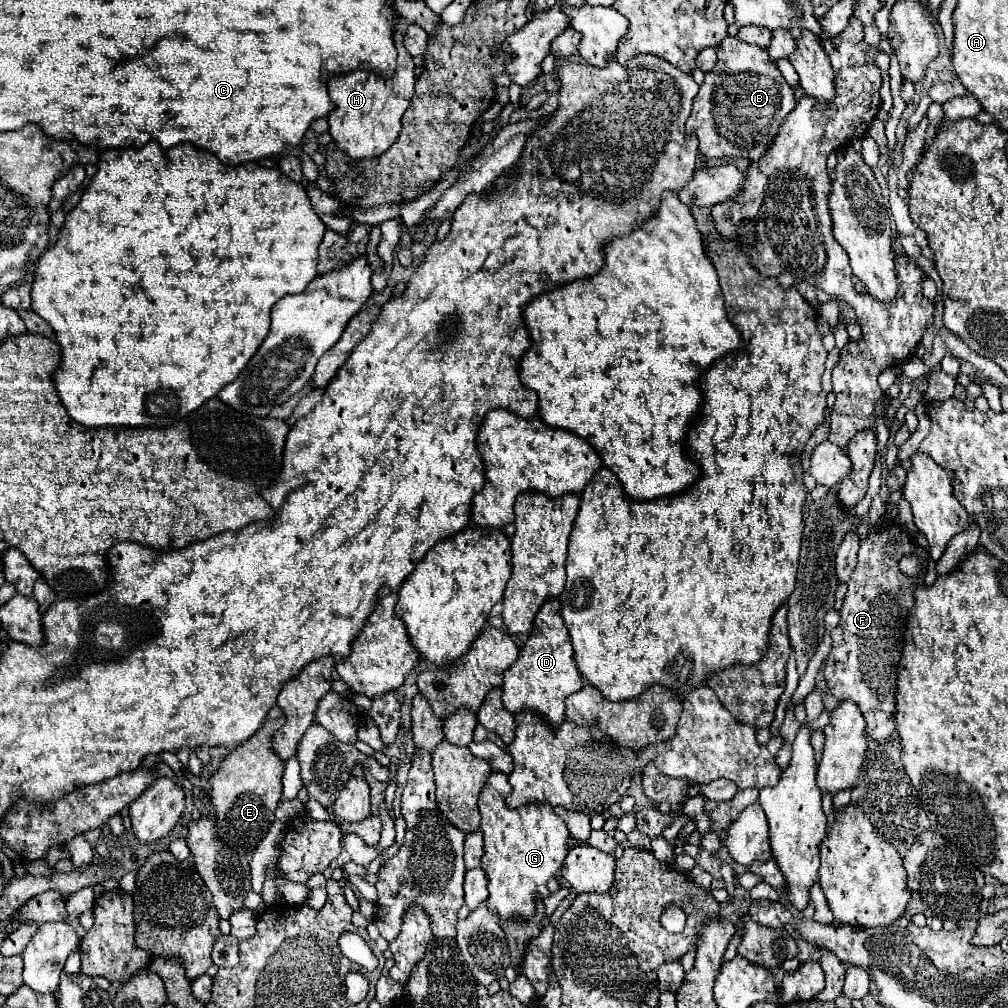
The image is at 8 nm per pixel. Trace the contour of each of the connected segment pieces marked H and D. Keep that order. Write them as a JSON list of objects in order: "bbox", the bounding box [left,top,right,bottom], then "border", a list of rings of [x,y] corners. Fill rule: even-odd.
[{"bbox":[328,30,416,162],"border":[[[400,30],[394,32],[394,44],[398,50],[398,68],[392,78],[382,78],[364,70],[354,70],[346,76],[330,78],[328,90],[332,102],[336,104],[334,112],[330,112],[328,116],[330,136],[336,146],[346,152],[354,162],[380,156],[394,144],[400,132],[400,118],[412,102],[416,82],[414,60],[404,48],[404,36]]]},{"bbox":[502,600,584,728],"border":[[[548,600],[540,608],[538,616],[534,618],[534,628],[524,648],[520,650],[516,662],[504,672],[502,702],[506,710],[512,714],[522,710],[532,710],[542,718],[546,718],[554,728],[560,728],[560,724],[566,720],[564,700],[584,686],[582,674],[578,672],[572,654],[574,652],[572,652],[570,636],[560,616],[560,602]]]}]

